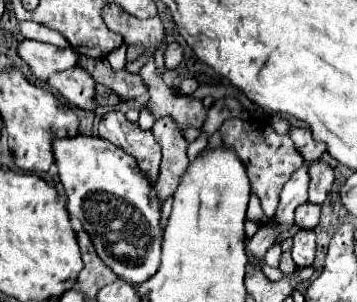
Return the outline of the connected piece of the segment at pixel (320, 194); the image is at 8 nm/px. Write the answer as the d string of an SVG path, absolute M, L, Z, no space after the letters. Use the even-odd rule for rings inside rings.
M313 162L309 164L309 202L311 204L323 204L327 198L327 192L333 186L333 168L327 166L325 162Z

